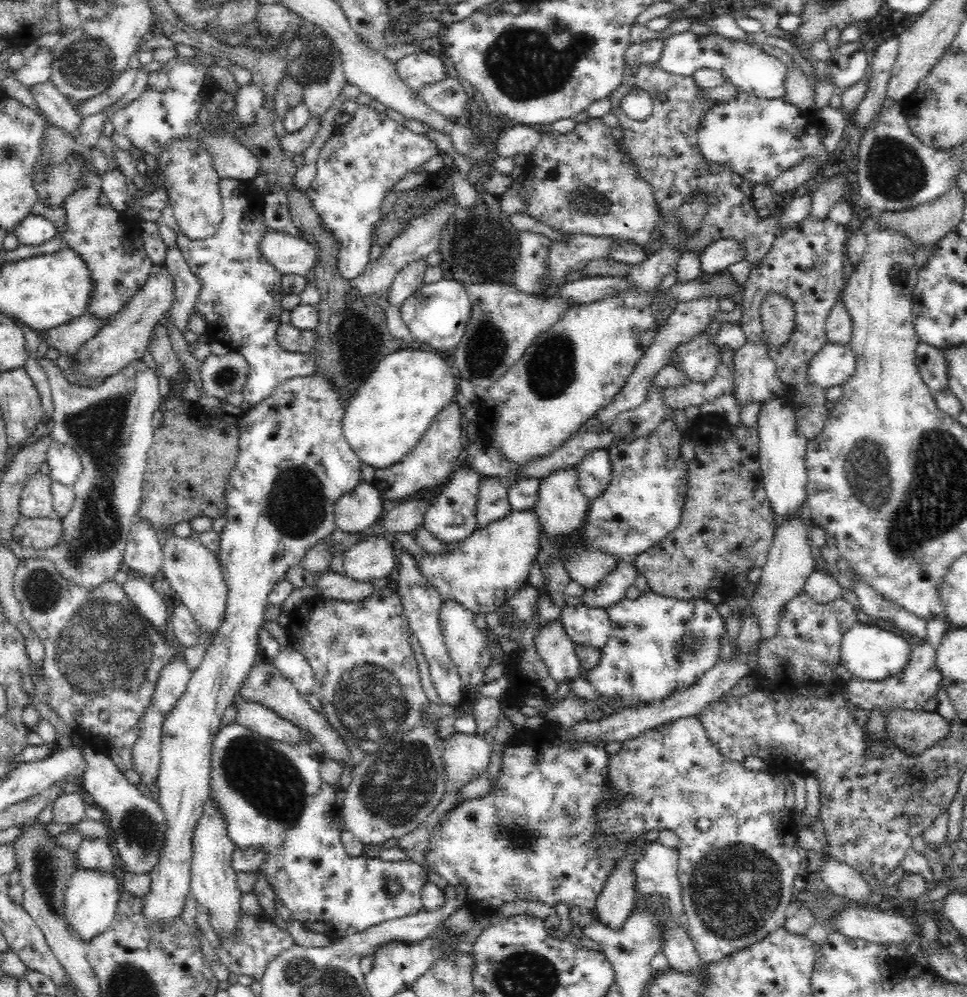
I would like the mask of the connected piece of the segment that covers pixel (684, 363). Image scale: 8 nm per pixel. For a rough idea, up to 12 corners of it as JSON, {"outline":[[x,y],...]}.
{"outline":[[708,334],[682,344],[672,366],[690,381],[712,381],[720,364],[720,348]]}

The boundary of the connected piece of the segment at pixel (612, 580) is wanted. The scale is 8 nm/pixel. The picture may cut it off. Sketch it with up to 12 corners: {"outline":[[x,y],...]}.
{"outline":[[617,559],[596,588],[586,589],[580,602],[608,608],[626,598],[637,574],[634,563]]}

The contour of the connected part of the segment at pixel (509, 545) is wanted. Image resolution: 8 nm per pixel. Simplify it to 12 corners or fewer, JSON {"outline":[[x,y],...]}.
{"outline":[[536,508],[420,552],[442,598],[475,615],[530,586],[542,550]]}

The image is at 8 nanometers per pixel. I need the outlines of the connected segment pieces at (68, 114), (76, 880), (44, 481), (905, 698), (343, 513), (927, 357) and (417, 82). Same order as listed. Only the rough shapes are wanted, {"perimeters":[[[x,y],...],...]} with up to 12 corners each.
{"perimeters":[[[51,80],[29,89],[39,112],[70,138],[82,115]],[[78,866],[67,878],[65,920],[89,943],[120,900],[110,869]],[[42,472],[23,486],[18,514],[56,518],[52,481]],[[935,647],[912,649],[902,673],[852,677],[847,701],[868,716],[924,711],[942,677]],[[362,481],[334,504],[336,526],[360,532],[385,506]],[[920,342],[919,375],[932,395],[949,388],[946,349]],[[424,51],[395,65],[416,95],[447,75],[444,60]]]}

